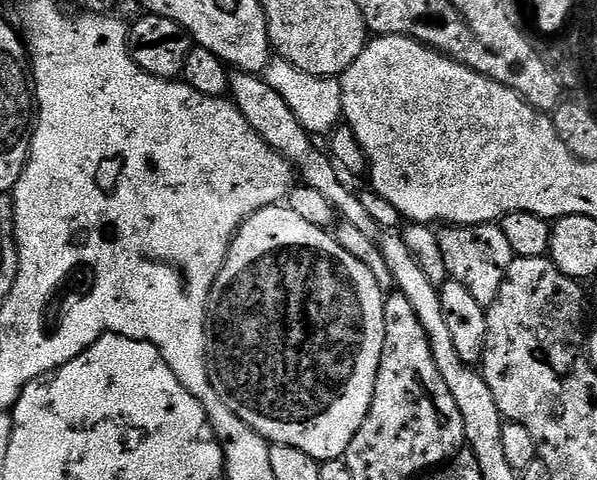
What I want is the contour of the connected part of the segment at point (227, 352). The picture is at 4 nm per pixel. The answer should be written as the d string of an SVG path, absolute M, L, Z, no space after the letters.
M288 205L268 206L250 216L238 230L229 246L229 255L219 272L209 297L207 329L205 331L205 348L209 359L209 375L213 390L243 420L250 430L275 446L299 448L299 452L307 452L318 464L330 462L336 458L344 459L347 448L359 432L363 420L369 415L371 400L375 392L375 380L379 372L379 364L383 356L383 340L385 339L385 299L386 291L376 282L376 276L366 264L361 263L337 242L336 237L328 229L307 224L303 216L298 216Z

